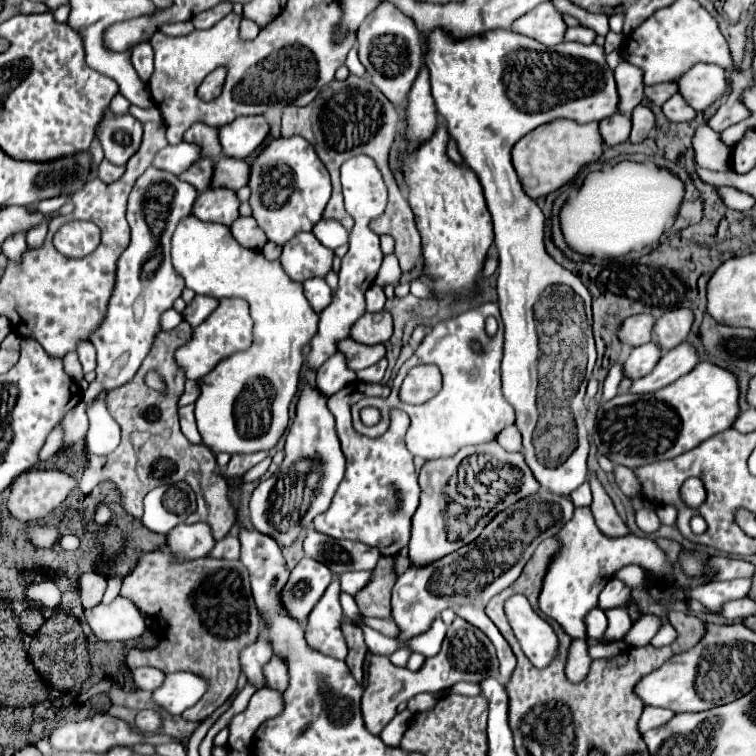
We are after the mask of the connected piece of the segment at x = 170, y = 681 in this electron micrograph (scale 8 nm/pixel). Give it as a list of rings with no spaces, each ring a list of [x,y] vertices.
[[[194,672],[168,674],[164,684],[154,692],[154,700],[170,714],[182,714],[206,694],[206,680]]]

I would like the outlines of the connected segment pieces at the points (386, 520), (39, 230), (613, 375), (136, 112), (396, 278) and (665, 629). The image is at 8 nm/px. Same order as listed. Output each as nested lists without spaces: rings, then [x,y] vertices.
[[[356,380],[328,398],[328,410],[336,418],[336,434],[346,456],[346,476],[340,482],[330,508],[314,518],[314,528],[332,538],[374,546],[384,556],[396,556],[410,540],[410,518],[416,512],[420,498],[414,460],[404,444],[410,418],[402,410],[394,410],[388,432],[380,438],[366,438],[352,428],[350,420],[350,408],[358,402],[358,392],[362,396],[388,396],[390,388]]]
[[[44,216],[42,224],[36,224],[34,228],[30,228],[30,232],[28,232],[28,236],[26,236],[26,242],[28,242],[30,246],[40,246],[40,244],[44,242],[50,220],[52,220],[52,216]]]
[[[622,360],[616,362],[616,364],[610,368],[608,376],[606,376],[604,386],[602,386],[602,400],[610,400],[610,398],[614,398],[614,396],[618,394],[618,384],[620,384],[620,380],[622,380]]]
[[[130,106],[130,114],[140,120],[140,122],[158,122],[158,124],[164,124],[162,122],[162,112],[158,112],[156,106],[150,106],[150,108],[138,108],[138,106]]]
[[[392,254],[392,256],[386,256],[384,258],[384,264],[376,276],[376,284],[378,286],[386,286],[386,284],[392,284],[392,286],[398,286],[400,284],[400,276],[402,276],[402,270],[398,266],[398,258]]]
[[[666,620],[664,624],[662,624],[662,628],[660,628],[660,632],[652,638],[652,646],[656,646],[656,648],[660,648],[660,646],[668,646],[668,644],[672,644],[674,640],[678,638],[678,632],[674,630],[674,626]]]

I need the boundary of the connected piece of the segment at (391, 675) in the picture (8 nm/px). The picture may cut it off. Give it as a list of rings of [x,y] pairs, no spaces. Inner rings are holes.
[[[456,618],[442,642],[442,650],[426,658],[422,668],[418,672],[410,672],[408,668],[398,668],[390,664],[386,656],[372,656],[370,670],[368,670],[368,684],[362,696],[362,716],[366,730],[370,734],[380,734],[382,728],[396,716],[396,708],[402,702],[408,702],[408,698],[420,694],[420,692],[442,692],[454,686],[456,682],[482,682],[490,676],[498,676],[500,664],[494,650],[494,644],[480,628],[474,628],[464,618]]]

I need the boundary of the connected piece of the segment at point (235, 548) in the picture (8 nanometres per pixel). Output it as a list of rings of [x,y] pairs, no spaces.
[[[224,536],[222,540],[216,542],[216,546],[212,548],[210,556],[214,558],[226,558],[226,560],[238,560],[240,556],[240,542],[236,536]]]

